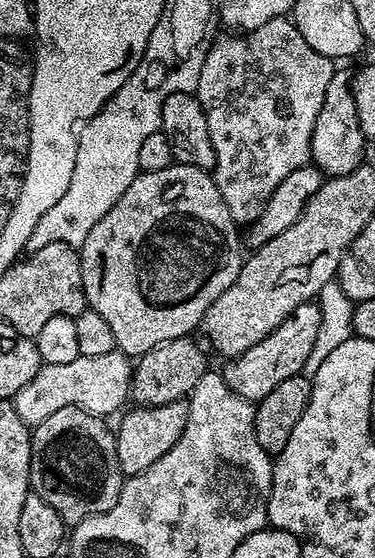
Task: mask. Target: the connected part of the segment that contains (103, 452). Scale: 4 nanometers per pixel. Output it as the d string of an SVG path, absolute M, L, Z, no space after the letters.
M70 406L53 412L31 431L30 493L50 504L64 524L109 512L117 504L125 476L117 460L115 434L103 422L100 415Z

